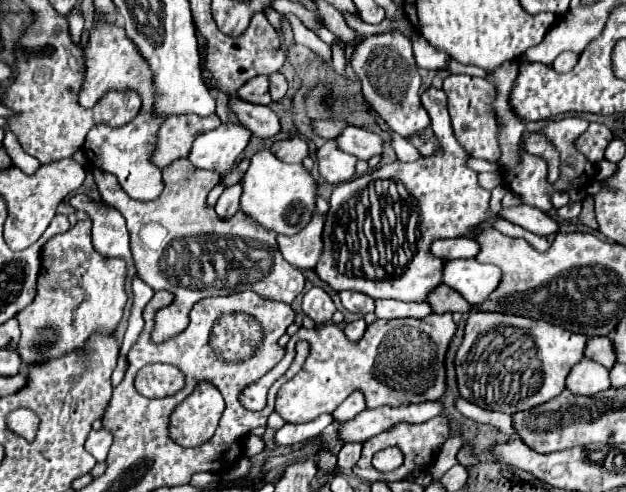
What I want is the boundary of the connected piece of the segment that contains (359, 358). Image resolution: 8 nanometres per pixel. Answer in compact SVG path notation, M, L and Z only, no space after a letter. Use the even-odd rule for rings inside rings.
M451 313L445 315L431 315L425 319L377 319L375 323L371 323L365 331L365 335L361 337L361 341L351 343L343 329L339 329L333 323L315 327L315 329L299 329L291 341L287 343L287 353L283 357L283 361L279 365L275 365L267 375L263 375L259 381L251 383L247 389L243 389L243 393L239 395L239 403L249 409L249 411L261 411L265 407L265 399L267 399L267 391L269 387L289 369L289 365L295 359L295 345L299 341L307 341L309 343L309 357L303 363L303 369L291 379L287 381L279 393L277 393L277 413L287 421L287 423L307 423L313 421L315 417L323 415L323 413L331 413L339 403L343 403L353 391L361 391L365 393L365 405L367 409L375 409L381 405L391 405L391 407L399 407L399 405L409 405L409 403L423 403L423 401L435 401L441 395L445 395L447 389L447 375L445 375L445 355L449 349L449 343L453 339L457 331L457 325L451 317Z

